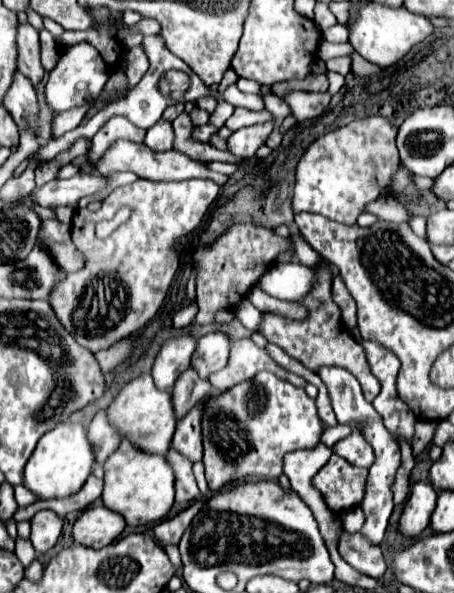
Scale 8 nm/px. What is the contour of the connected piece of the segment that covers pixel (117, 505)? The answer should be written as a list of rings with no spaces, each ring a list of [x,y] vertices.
[[[123,440],[105,462],[105,488],[101,500],[105,508],[121,514],[127,526],[141,526],[167,516],[175,498],[173,482],[173,470],[165,456],[139,452],[129,444],[129,440]]]

